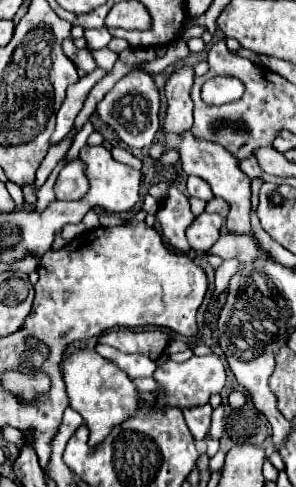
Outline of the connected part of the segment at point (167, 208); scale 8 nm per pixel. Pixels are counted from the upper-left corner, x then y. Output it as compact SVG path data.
M170 188L168 196L160 200L156 220L160 222L162 236L177 252L186 254L190 250L185 231L194 218L189 199L178 188Z

